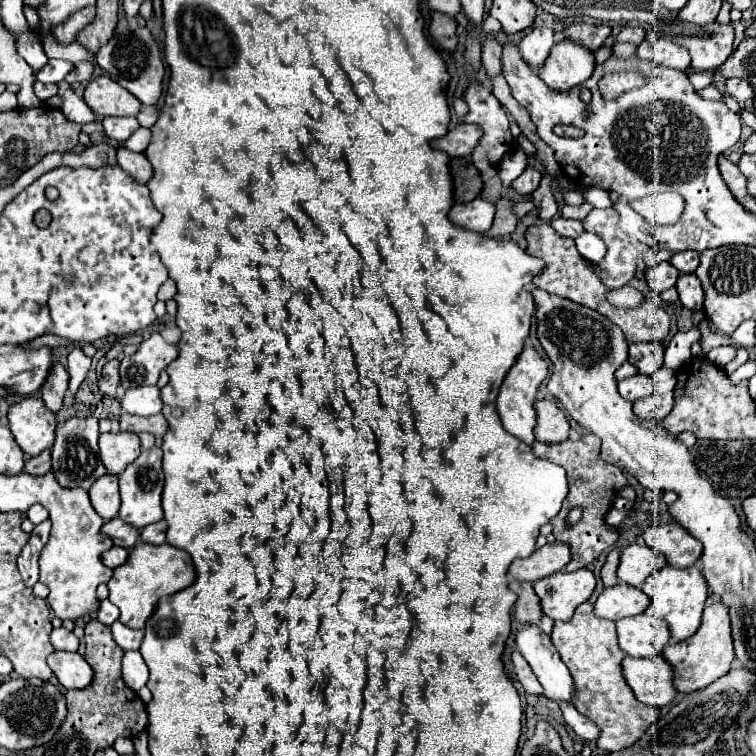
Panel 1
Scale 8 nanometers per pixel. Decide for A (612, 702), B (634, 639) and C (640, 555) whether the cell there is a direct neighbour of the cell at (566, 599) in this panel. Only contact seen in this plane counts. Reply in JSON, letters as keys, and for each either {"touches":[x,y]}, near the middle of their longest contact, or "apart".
{"A":{"touches":[572,616]},"B":"apart","C":"apart"}

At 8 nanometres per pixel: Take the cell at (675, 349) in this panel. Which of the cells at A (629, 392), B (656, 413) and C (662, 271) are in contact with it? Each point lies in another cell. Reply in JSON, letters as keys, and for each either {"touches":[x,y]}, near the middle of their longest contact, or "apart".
{"A":"apart","B":{"touches":[669,368]},"C":"apart"}

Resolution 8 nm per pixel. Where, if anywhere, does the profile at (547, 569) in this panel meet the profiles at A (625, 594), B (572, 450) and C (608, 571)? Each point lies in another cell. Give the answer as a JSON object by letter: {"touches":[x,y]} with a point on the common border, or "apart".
{"A":"apart","B":{"touches":[570,551]},"C":"apart"}

